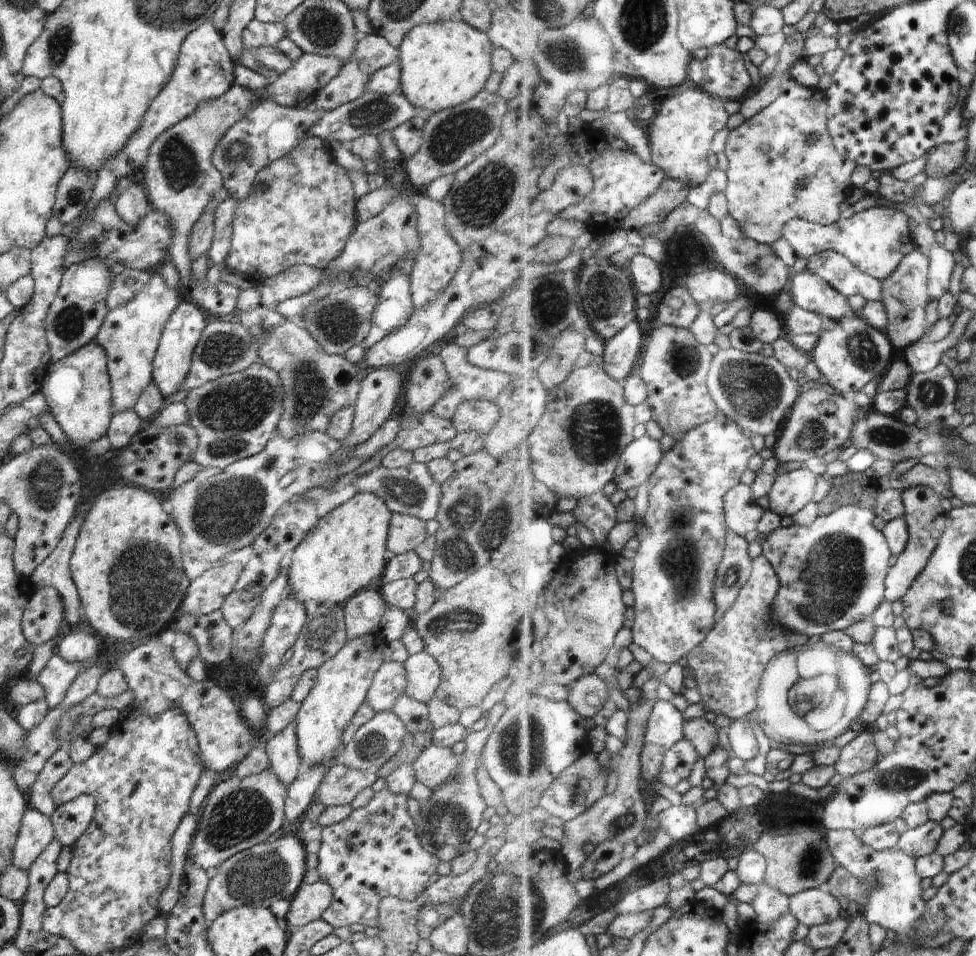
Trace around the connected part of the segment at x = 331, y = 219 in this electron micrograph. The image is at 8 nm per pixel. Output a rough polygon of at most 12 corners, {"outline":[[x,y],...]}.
{"outline":[[318,137],[237,203],[225,264],[258,283],[324,271],[358,224]]}

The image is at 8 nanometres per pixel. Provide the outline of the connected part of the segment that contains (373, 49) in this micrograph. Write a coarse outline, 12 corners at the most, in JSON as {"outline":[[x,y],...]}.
{"outline":[[361,35],[350,60],[312,103],[331,111],[364,95],[368,77],[398,62],[380,35]]}

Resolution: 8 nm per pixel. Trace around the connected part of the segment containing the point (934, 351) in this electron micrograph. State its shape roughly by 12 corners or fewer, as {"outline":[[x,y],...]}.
{"outline":[[920,340],[906,350],[916,372],[930,372],[944,360],[952,340]]}

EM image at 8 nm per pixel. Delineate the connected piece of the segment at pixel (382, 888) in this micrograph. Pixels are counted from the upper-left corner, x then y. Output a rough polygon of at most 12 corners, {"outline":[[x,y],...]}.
{"outline":[[384,788],[322,828],[321,919],[376,929],[382,897],[416,900],[440,860],[408,795]]}

